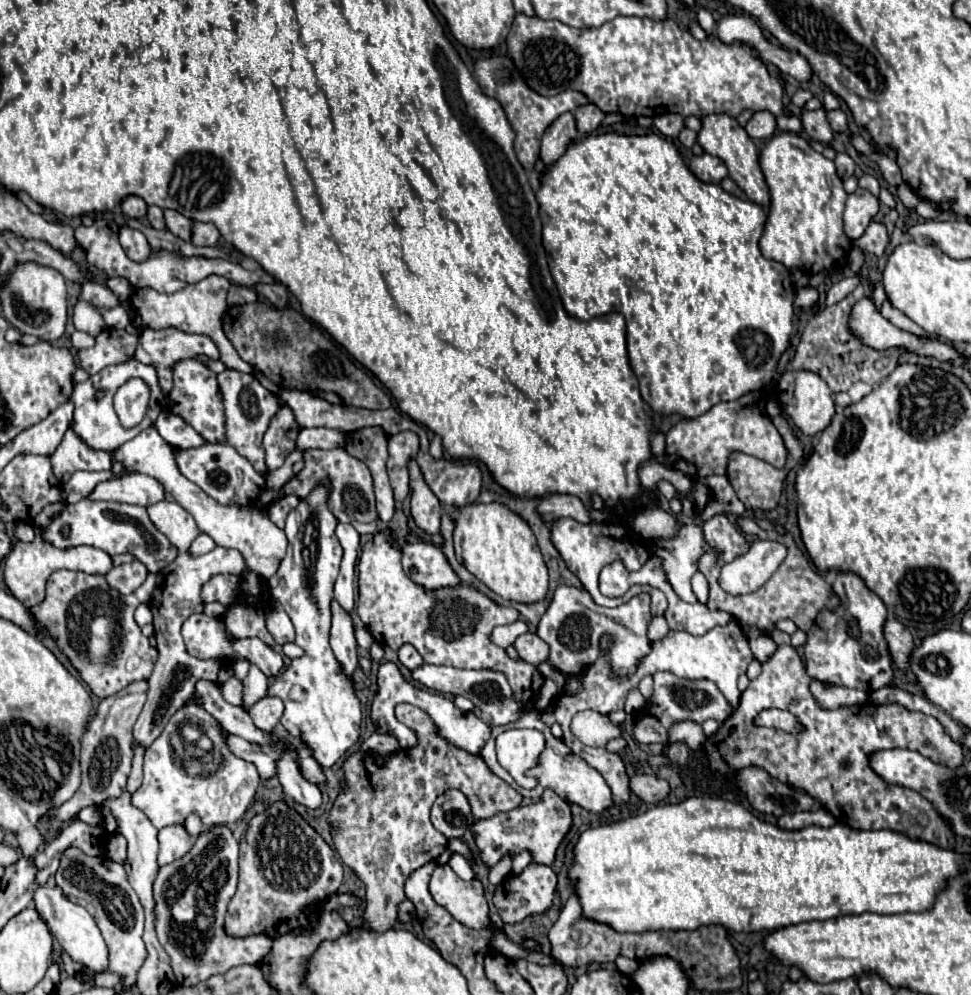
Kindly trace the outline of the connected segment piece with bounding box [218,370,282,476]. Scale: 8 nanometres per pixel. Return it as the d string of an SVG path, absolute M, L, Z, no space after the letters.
M224 370L218 374L220 392L224 398L224 410L226 410L226 440L230 446L236 448L238 454L242 454L262 476L266 476L266 464L262 454L262 436L270 424L270 418L280 410L282 400L268 392L252 374L242 374L236 370Z

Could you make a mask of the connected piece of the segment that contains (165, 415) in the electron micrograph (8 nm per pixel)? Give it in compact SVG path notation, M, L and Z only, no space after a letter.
M162 412L154 426L158 426L158 432L166 442L170 442L172 446L176 446L180 450L200 448L200 446L208 444L192 426L188 426L186 422L182 422L182 418L178 418L170 412Z

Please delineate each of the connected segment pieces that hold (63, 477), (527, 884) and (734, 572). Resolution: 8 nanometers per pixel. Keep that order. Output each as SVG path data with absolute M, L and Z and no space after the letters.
M72 428L66 430L50 460L60 484L68 482L76 470L108 470L112 466L112 456L108 452L90 448Z
M530 862L520 874L510 874L496 886L494 890L494 904L498 908L498 914L502 918L502 922L508 922L508 924L516 924L524 918L528 918L530 914L540 914L540 912L546 912L550 906L552 906L552 898L554 898L554 890L556 890L556 874L550 866L544 866L544 864L536 864L536 862Z
M754 540L744 556L722 568L720 586L728 594L750 594L770 580L770 576L778 570L784 558L784 544Z

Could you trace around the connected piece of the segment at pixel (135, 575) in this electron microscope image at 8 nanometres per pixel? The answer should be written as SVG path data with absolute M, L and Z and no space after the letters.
M134 560L130 564L120 564L114 566L104 578L110 588L118 590L120 594L132 594L146 578L148 570L140 560Z

